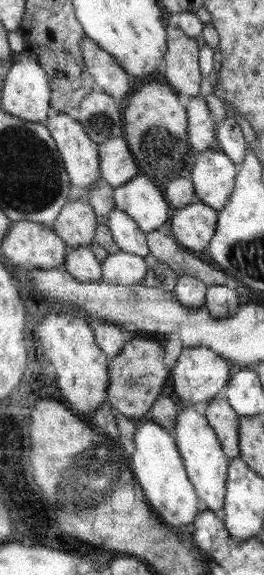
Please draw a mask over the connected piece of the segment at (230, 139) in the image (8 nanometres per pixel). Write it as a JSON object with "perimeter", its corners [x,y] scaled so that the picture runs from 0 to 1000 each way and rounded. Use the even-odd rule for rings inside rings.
{"perimeter":[[[856,200],[814,214],[814,242],[841,257],[841,266],[894,289],[924,273],[928,245],[886,203]]]}

